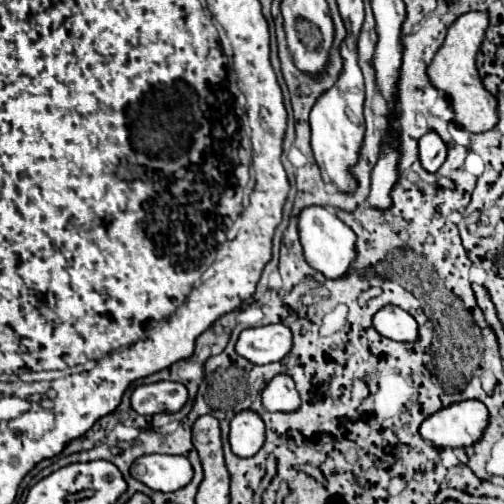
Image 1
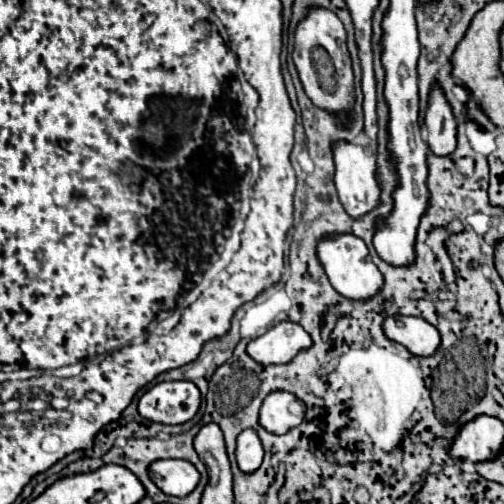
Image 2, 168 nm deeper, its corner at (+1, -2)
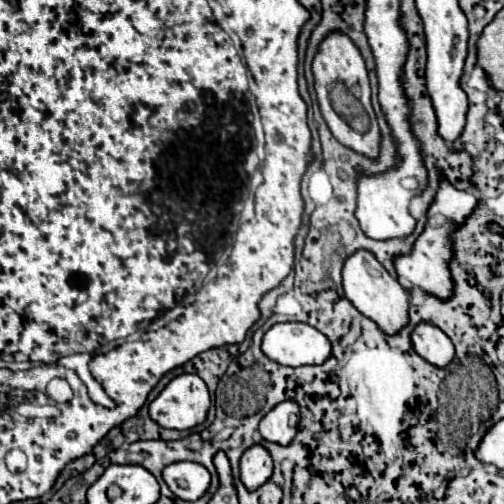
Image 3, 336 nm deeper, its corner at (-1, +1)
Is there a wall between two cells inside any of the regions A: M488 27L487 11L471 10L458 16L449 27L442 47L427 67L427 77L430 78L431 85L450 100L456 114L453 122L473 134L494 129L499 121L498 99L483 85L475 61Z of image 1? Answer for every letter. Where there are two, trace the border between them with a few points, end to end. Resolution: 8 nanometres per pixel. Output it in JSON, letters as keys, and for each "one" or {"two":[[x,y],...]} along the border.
{"A":"one"}

